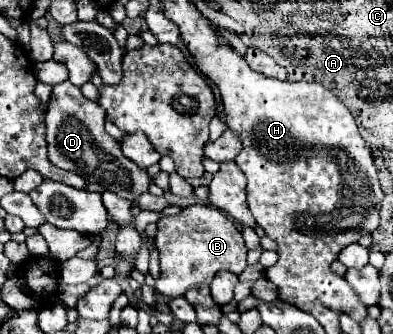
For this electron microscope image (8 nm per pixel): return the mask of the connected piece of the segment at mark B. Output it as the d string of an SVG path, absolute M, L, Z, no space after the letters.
M189 205L179 215L161 217L157 221L155 247L159 251L161 277L155 291L167 299L183 297L189 287L211 285L217 271L231 271L239 275L247 263L247 247L237 223L211 205Z

